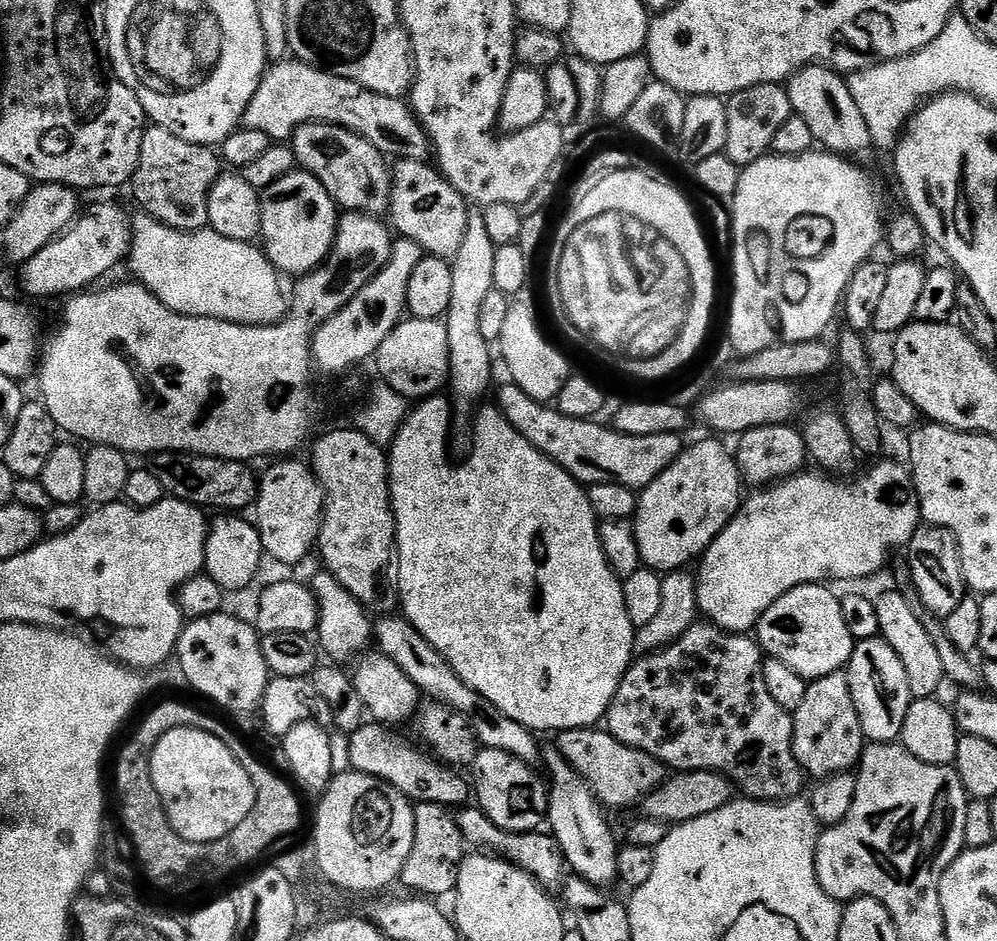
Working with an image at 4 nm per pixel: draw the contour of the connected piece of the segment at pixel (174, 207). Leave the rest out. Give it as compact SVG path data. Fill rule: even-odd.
M149 127L142 138L142 150L130 189L143 211L180 232L208 228L208 195L222 174L222 160L211 147L186 142L165 128Z

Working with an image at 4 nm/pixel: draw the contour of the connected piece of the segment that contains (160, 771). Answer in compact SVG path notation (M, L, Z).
M171 728L166 734L162 734L158 746L152 748L152 756L148 760L148 774L154 782L154 790L158 794L160 805L164 807L168 825L177 832L181 840L185 840L191 844L213 844L216 840L221 840L232 835L233 830L246 819L246 814L250 814L250 810L254 810L256 787L250 778L250 774L246 774L242 762L238 762L238 758L228 749L226 742L222 742L217 736L210 734L206 728Z

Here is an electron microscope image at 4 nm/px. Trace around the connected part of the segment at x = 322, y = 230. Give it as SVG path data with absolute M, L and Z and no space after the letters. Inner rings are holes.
M303 170L291 172L286 178L263 189L260 197L260 213L262 214L260 235L263 250L268 256L268 261L276 267L277 272L285 277L305 276L308 272L315 270L319 264L322 264L330 254L332 243L336 237L338 205L330 198L326 186L322 186L322 182L318 182L318 178L314 178L308 172Z

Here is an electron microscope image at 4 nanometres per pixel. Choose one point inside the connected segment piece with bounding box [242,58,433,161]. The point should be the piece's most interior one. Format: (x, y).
(290, 94)

